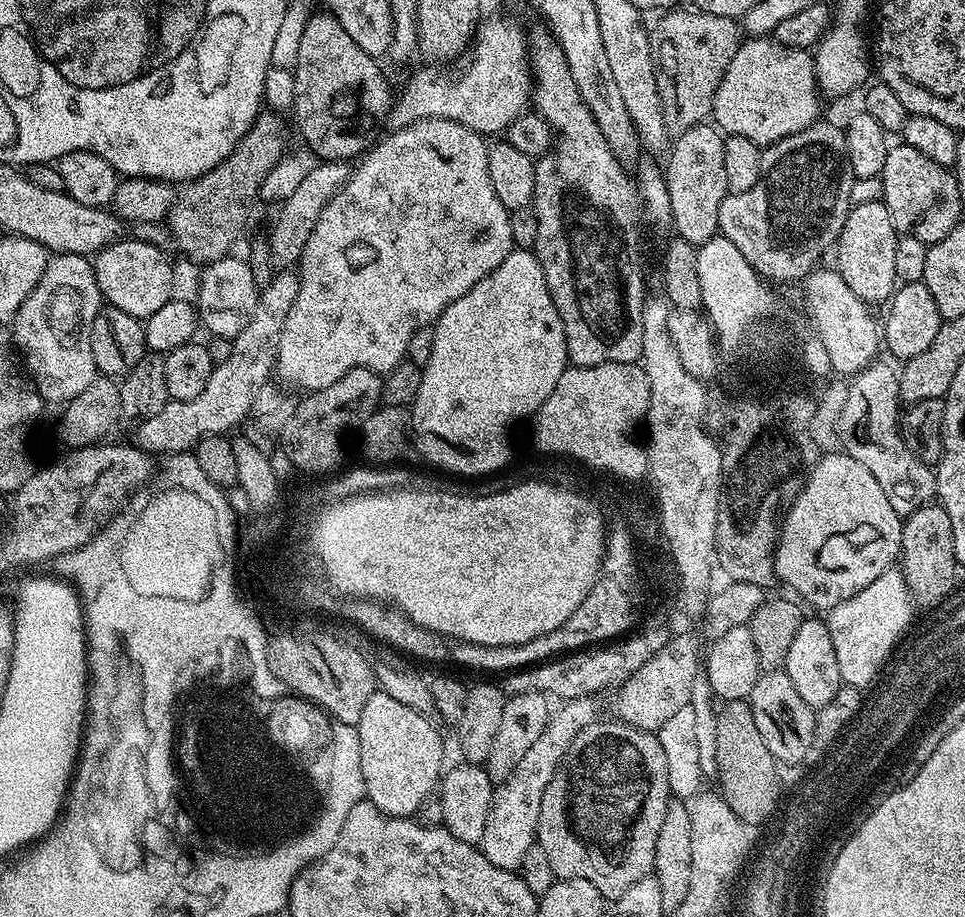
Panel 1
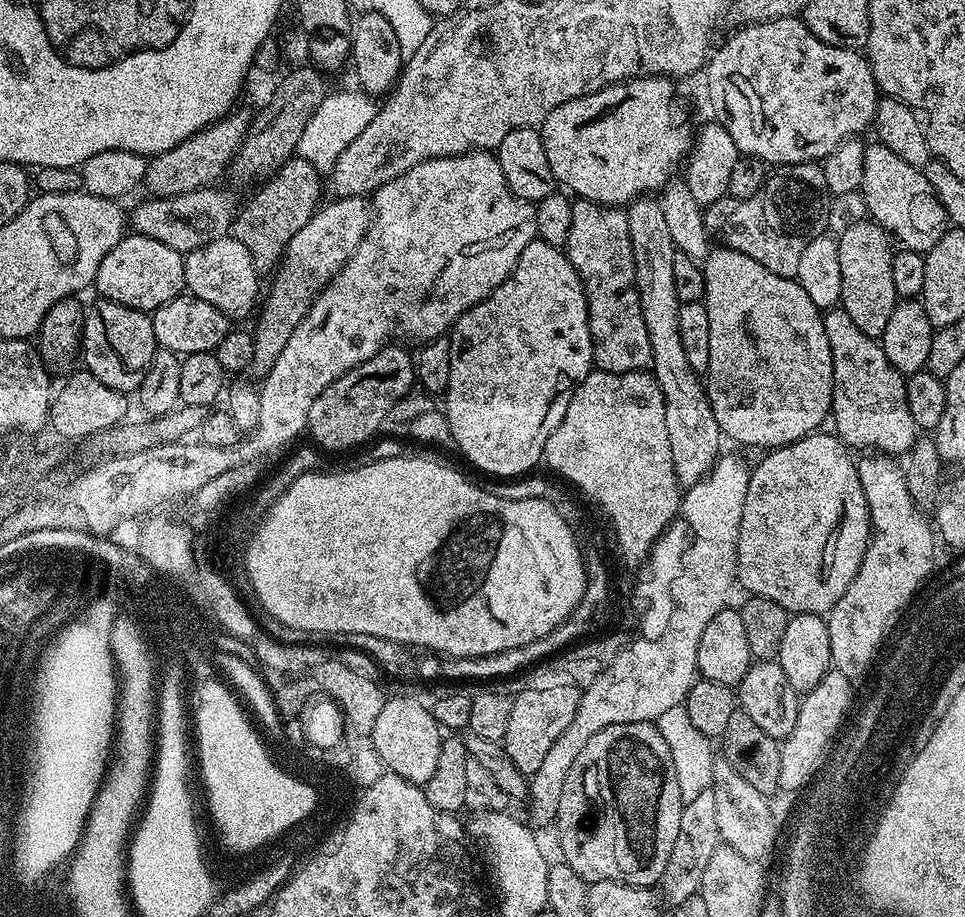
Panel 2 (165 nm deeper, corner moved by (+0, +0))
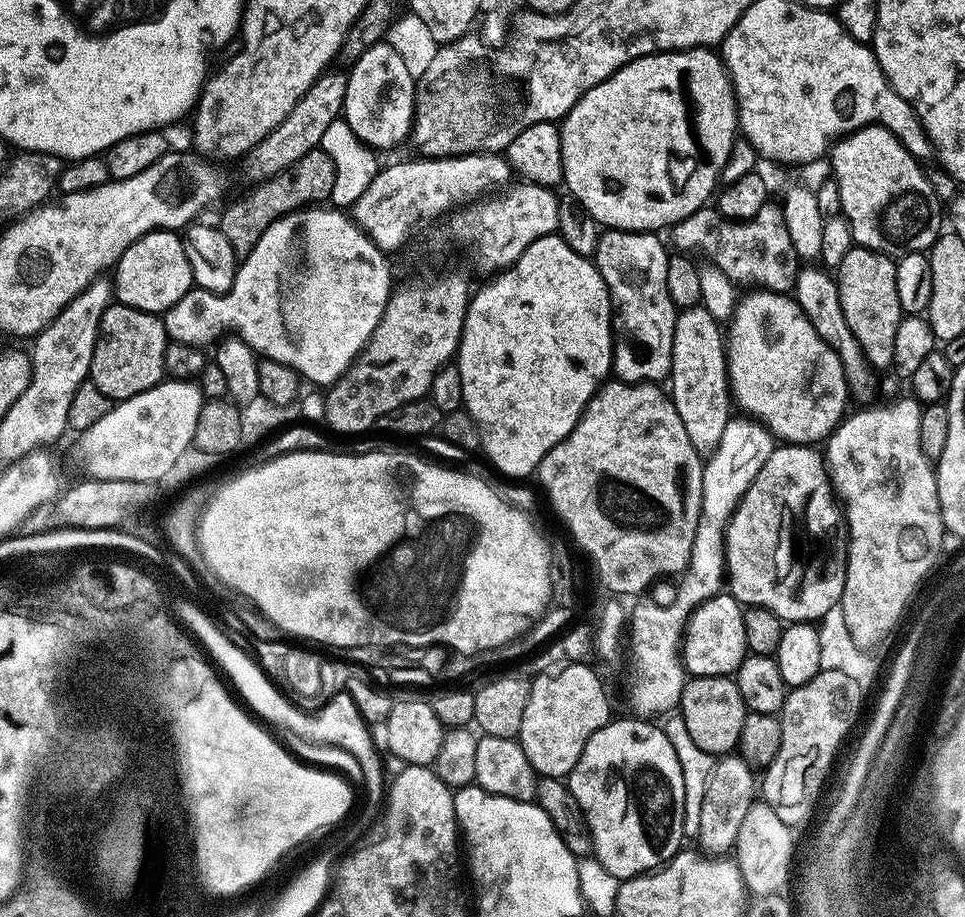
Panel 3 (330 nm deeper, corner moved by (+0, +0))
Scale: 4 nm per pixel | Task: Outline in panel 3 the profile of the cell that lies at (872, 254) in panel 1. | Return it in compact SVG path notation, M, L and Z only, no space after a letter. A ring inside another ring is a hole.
M854 246L835 269L838 298L842 302L842 314L846 314L846 326L858 342L869 364L877 370L891 369L894 358L894 337L902 319L898 302L896 260L886 252Z

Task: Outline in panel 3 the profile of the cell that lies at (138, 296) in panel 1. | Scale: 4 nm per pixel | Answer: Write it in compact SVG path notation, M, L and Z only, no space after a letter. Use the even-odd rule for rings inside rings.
M175 231L148 232L122 254L114 269L114 296L121 304L140 311L163 314L194 287L183 239Z

